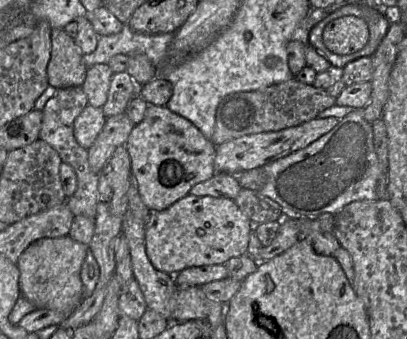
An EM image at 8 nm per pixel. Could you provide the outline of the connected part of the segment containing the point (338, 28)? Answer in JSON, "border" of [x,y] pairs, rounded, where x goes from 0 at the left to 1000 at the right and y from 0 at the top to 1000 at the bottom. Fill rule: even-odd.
{"border":[[[840,47],[799,77],[791,112],[816,156],[857,162],[897,139],[907,118],[907,80],[889,53]]]}

